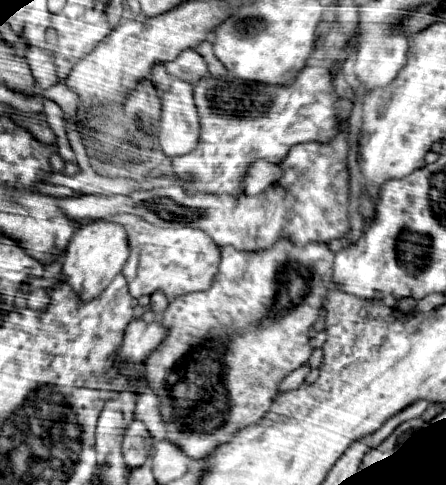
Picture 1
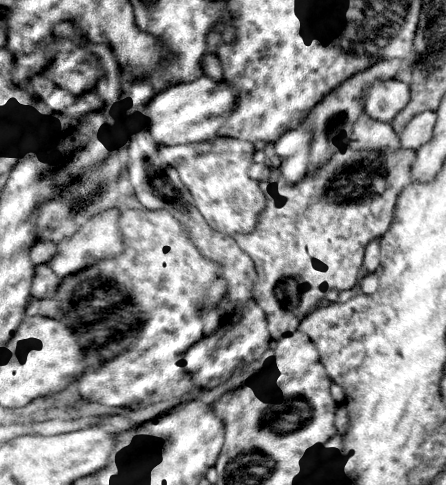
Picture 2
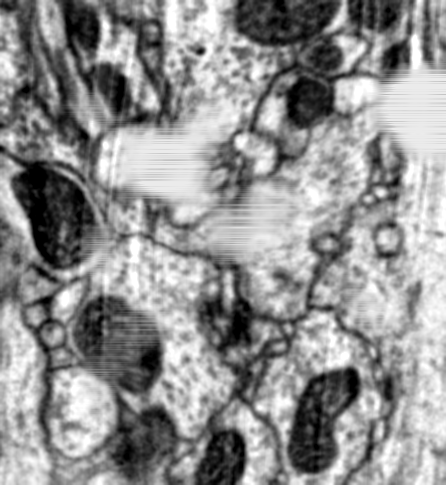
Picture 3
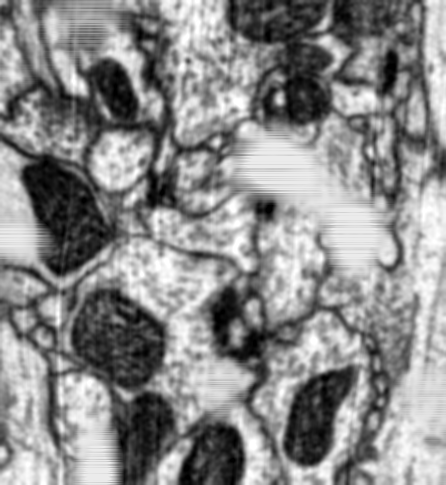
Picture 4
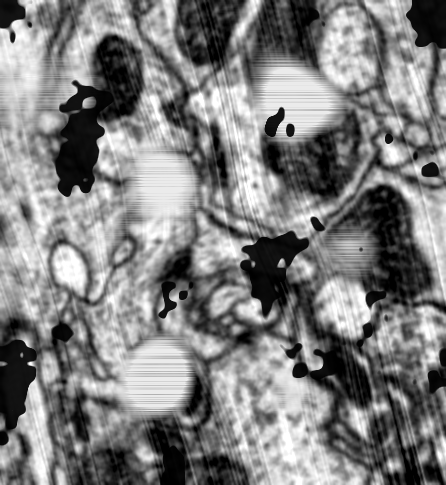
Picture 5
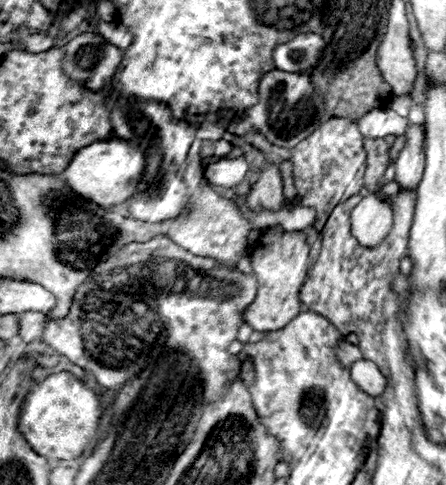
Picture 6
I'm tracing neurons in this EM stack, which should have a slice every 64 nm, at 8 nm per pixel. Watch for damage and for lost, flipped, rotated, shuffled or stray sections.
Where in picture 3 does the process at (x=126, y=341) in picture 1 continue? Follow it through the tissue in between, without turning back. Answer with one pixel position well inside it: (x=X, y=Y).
(x=262, y=159)

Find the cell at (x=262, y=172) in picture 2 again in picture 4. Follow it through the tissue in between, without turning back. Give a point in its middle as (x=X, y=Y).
(x=227, y=167)

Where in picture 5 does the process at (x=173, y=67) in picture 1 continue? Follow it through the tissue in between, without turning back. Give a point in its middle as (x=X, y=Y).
(x=393, y=124)

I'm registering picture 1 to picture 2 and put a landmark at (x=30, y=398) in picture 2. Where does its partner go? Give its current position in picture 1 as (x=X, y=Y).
(x=311, y=26)

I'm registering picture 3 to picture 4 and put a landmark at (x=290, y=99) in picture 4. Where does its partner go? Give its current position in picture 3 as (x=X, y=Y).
(x=291, y=106)

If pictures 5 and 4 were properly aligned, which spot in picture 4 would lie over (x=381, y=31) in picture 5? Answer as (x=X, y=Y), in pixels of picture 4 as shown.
(x=45, y=428)

